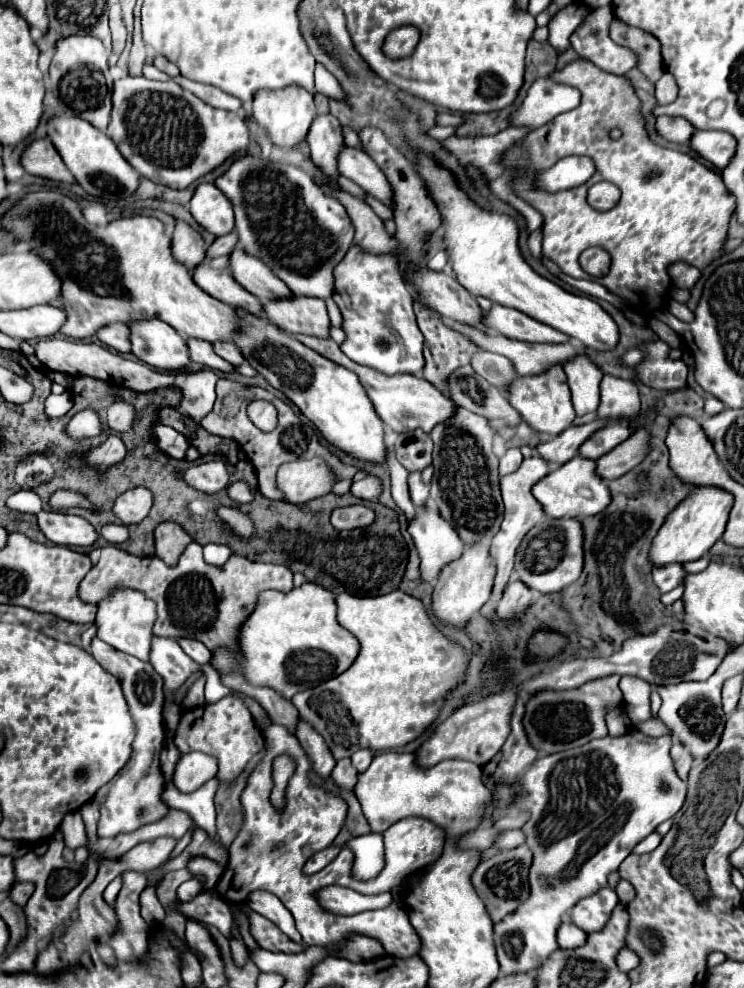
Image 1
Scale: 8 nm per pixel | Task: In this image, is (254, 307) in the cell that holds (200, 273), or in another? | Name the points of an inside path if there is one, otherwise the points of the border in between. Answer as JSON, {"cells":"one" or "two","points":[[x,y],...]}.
{"cells":"one","points":[[229,290]]}

